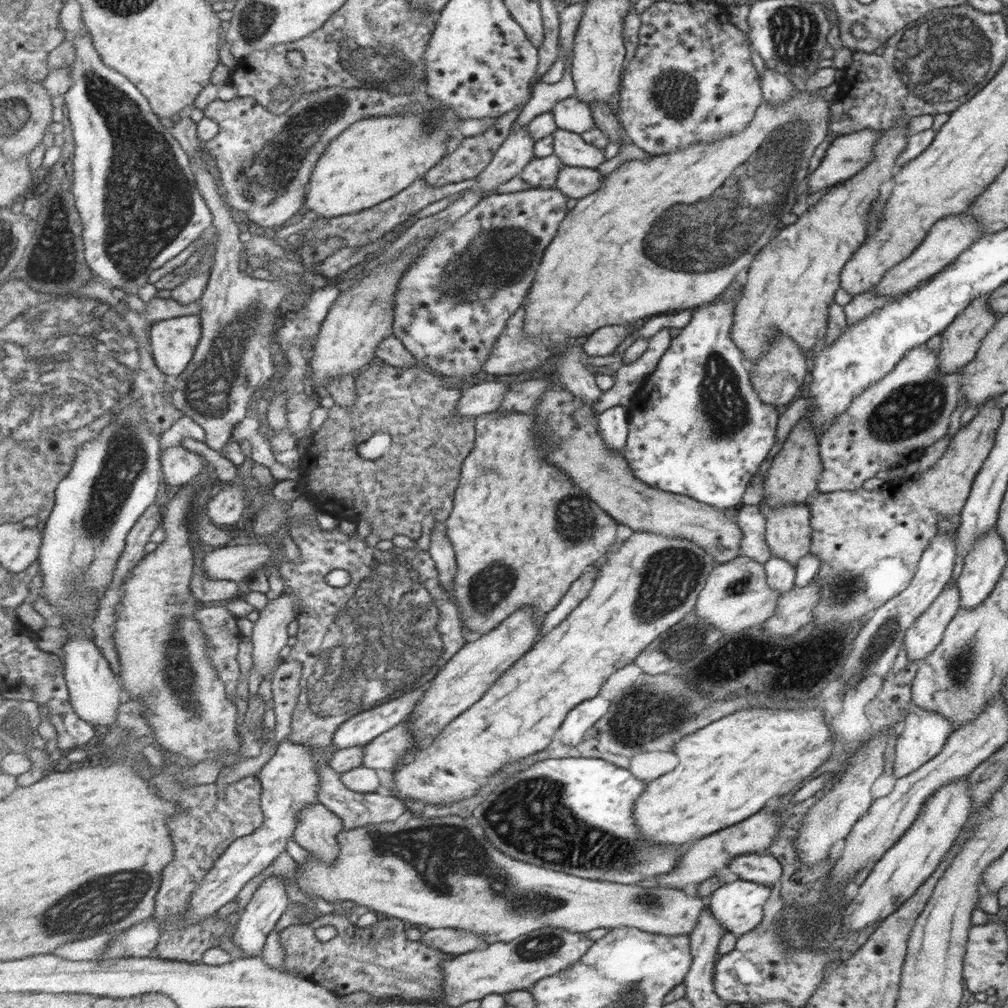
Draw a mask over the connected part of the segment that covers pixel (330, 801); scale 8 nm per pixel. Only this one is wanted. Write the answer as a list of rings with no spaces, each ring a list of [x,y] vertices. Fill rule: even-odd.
[[[322,762],[318,771],[321,775],[321,788],[319,791],[319,800],[327,808],[338,814],[344,820],[344,828],[351,830],[361,828],[370,824],[383,824],[384,822],[395,822],[397,819],[405,817],[404,812],[409,810],[407,804],[399,797],[382,796],[377,793],[359,793],[353,792],[347,788],[347,785],[340,779],[338,773],[329,762]]]

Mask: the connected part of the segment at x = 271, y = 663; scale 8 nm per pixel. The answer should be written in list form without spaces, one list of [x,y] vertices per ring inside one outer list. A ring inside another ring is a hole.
[[[282,594],[279,596],[279,599],[275,600],[274,602],[268,602],[268,604],[259,611],[259,618],[257,621],[254,622],[253,633],[252,633],[252,644],[253,644],[253,664],[255,669],[258,670],[259,675],[262,677],[267,676],[275,666],[277,666],[277,659],[279,658],[277,654],[287,646],[287,642],[289,642],[289,634],[287,632],[291,629],[291,624],[296,620],[296,608],[293,601],[290,599],[287,594]]]

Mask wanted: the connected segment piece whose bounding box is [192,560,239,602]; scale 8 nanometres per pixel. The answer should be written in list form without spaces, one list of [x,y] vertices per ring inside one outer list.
[[[197,561],[196,571],[192,578],[192,591],[196,599],[200,602],[219,602],[219,600],[230,601],[239,592],[239,584],[230,580],[213,580],[201,566],[201,561]]]

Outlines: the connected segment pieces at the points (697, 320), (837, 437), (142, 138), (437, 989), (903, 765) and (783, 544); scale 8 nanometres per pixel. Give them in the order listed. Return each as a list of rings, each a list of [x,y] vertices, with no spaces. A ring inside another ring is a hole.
[[[740,291],[738,296],[727,301],[711,302],[704,308],[697,306],[687,324],[670,340],[653,372],[641,383],[641,394],[637,394],[637,400],[643,402],[641,419],[639,404],[630,404],[627,408],[627,438],[621,450],[634,476],[648,486],[688,496],[716,509],[731,509],[731,506],[739,505],[749,480],[776,440],[775,424],[779,423],[773,406],[761,404],[756,396],[743,353],[731,339],[735,306],[739,300]],[[699,410],[709,412],[709,416],[717,422],[703,422],[703,414],[699,414]]]
[[[925,345],[911,348],[897,364],[881,379],[867,386],[853,399],[853,408],[841,412],[836,423],[819,437],[820,458],[823,473],[819,478],[818,492],[853,490],[863,484],[863,480],[875,477],[881,471],[895,469],[895,466],[907,466],[915,461],[915,454],[921,454],[937,442],[947,432],[951,410],[957,404],[957,390],[960,390],[960,372],[945,374],[940,371],[935,351]]]
[[[87,28],[82,32],[82,35],[71,38],[74,41],[74,47],[77,53],[77,60],[75,60],[73,70],[71,70],[71,78],[73,84],[71,88],[63,95],[65,105],[68,107],[68,120],[70,121],[70,128],[72,130],[72,137],[74,138],[74,159],[73,159],[73,192],[76,196],[77,210],[81,215],[81,222],[83,223],[84,243],[86,246],[86,261],[92,268],[92,271],[101,280],[109,283],[111,288],[115,288],[116,293],[126,292],[129,294],[137,294],[139,296],[141,288],[149,282],[149,276],[165,266],[169,260],[173,260],[177,254],[181,254],[191,242],[195,242],[201,235],[204,234],[208,228],[214,224],[214,216],[212,210],[209,209],[205,203],[204,195],[200,191],[198,182],[196,181],[195,168],[192,164],[192,159],[188,152],[181,146],[180,141],[176,139],[170,125],[157,116],[149,99],[137,88],[130,78],[127,78],[119,71],[109,68],[104,64],[101,56],[96,49],[93,37],[88,32]]]
[[[332,913],[330,915],[320,916],[314,920],[312,923],[302,924],[299,922],[297,925],[291,925],[282,930],[280,933],[280,942],[281,946],[285,948],[285,962],[286,968],[296,968],[297,970],[301,971],[305,977],[313,978],[313,980],[317,981],[321,985],[327,986],[329,989],[335,989],[336,992],[339,992],[342,996],[347,994],[353,994],[353,992],[359,992],[359,990],[365,991],[370,994],[370,1000],[375,1001],[383,1001],[387,998],[404,998],[405,1001],[412,1001],[412,1002],[436,1002],[442,1000],[442,990],[444,990],[444,970],[442,967],[442,958],[444,955],[439,949],[435,949],[433,947],[429,947],[429,945],[425,945],[419,941],[413,942],[413,940],[407,940],[407,936],[405,936],[405,931],[401,932],[401,934],[397,934],[397,936],[387,935],[385,933],[385,924],[380,924],[382,920],[378,920],[377,924],[370,927],[359,927],[356,924],[351,924],[348,922],[349,918],[345,915],[341,915],[340,913],[335,914]],[[334,927],[337,930],[337,934],[335,937],[328,942],[321,942],[317,935],[315,936],[315,930],[324,929]]]
[[[916,706],[911,710],[911,713],[904,713],[904,721],[897,729],[892,775],[898,779],[913,772],[913,769],[919,768],[922,764],[926,764],[941,750],[951,731],[950,722],[938,712]]]
[[[807,501],[771,507],[764,516],[764,540],[770,554],[795,566],[810,547],[809,519]]]

